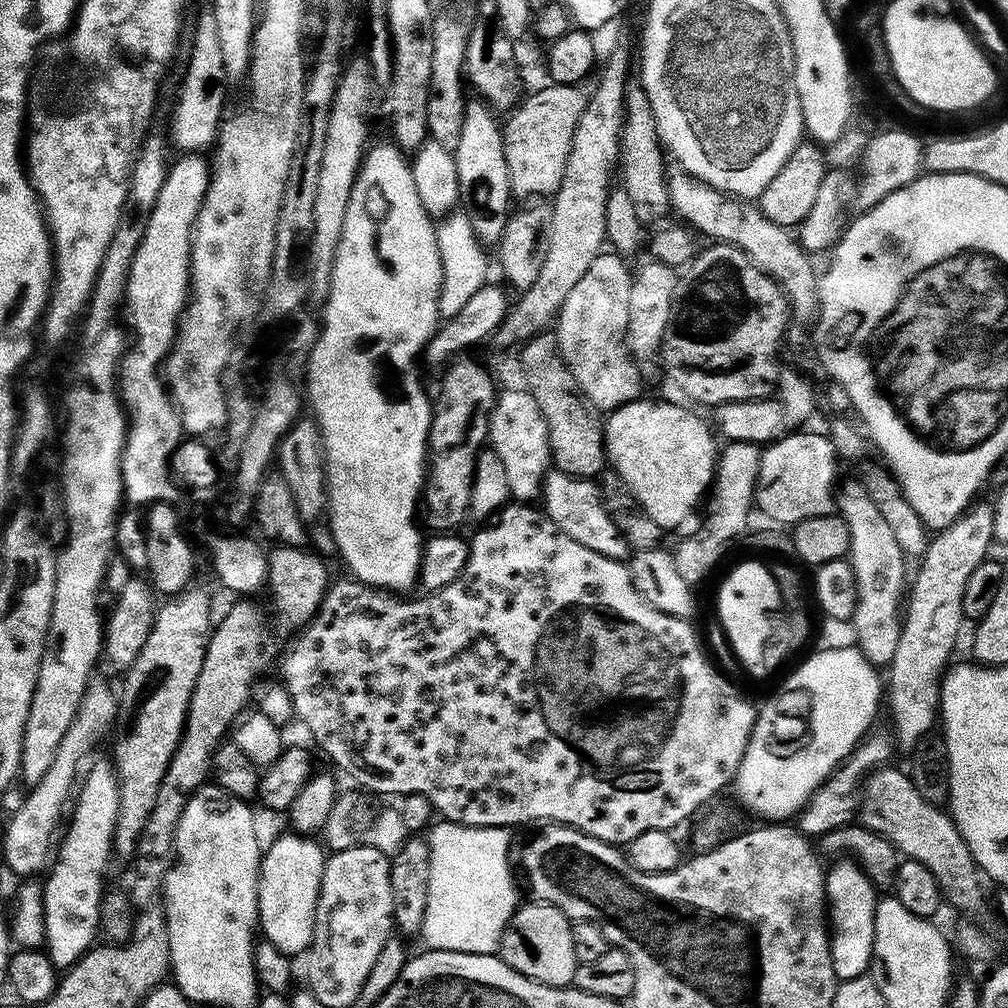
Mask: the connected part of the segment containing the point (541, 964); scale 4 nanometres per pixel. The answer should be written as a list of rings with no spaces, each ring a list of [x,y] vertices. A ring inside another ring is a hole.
[[[539,902],[521,903],[513,912],[511,921],[504,929],[504,936],[498,941],[499,959],[505,960],[518,974],[530,978],[539,984],[545,984],[551,988],[567,988],[572,984],[576,973],[576,955],[574,954],[574,938],[572,937],[573,921],[569,920],[564,913],[554,906]]]

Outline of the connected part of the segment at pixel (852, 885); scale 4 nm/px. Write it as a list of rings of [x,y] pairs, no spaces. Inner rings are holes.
[[[840,858],[833,868],[827,869],[824,878],[826,916],[830,921],[832,965],[837,981],[853,980],[865,975],[872,963],[874,950],[874,914],[878,889],[860,865],[851,858]]]

